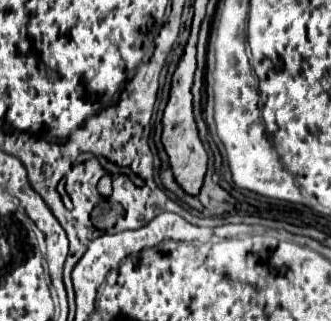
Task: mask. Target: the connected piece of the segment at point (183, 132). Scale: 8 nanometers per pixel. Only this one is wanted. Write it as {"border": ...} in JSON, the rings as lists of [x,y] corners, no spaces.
{"border":[[[189,37],[181,60],[175,69],[177,75],[173,75],[173,79],[171,79],[169,101],[163,111],[163,145],[169,155],[171,171],[175,175],[175,181],[189,195],[197,195],[201,191],[203,177],[207,171],[207,153],[199,141],[197,125],[193,121],[193,109],[191,109],[191,83],[193,83],[193,73],[197,68],[196,46],[195,37]]]}

